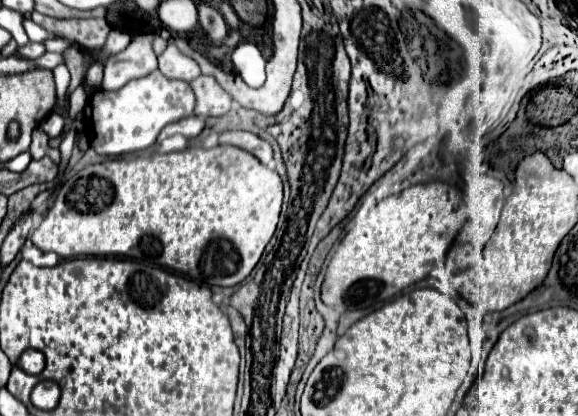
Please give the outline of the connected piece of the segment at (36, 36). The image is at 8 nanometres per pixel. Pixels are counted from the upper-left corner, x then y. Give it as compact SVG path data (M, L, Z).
M24 17L23 27L32 42L42 43L45 40L53 39L52 33L45 31L41 26L34 23L31 18Z

